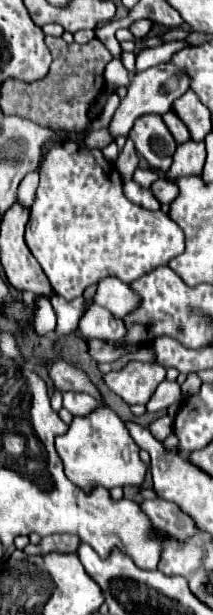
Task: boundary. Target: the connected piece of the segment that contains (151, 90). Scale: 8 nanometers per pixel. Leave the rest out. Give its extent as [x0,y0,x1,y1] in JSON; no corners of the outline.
[109,62,189,138]

